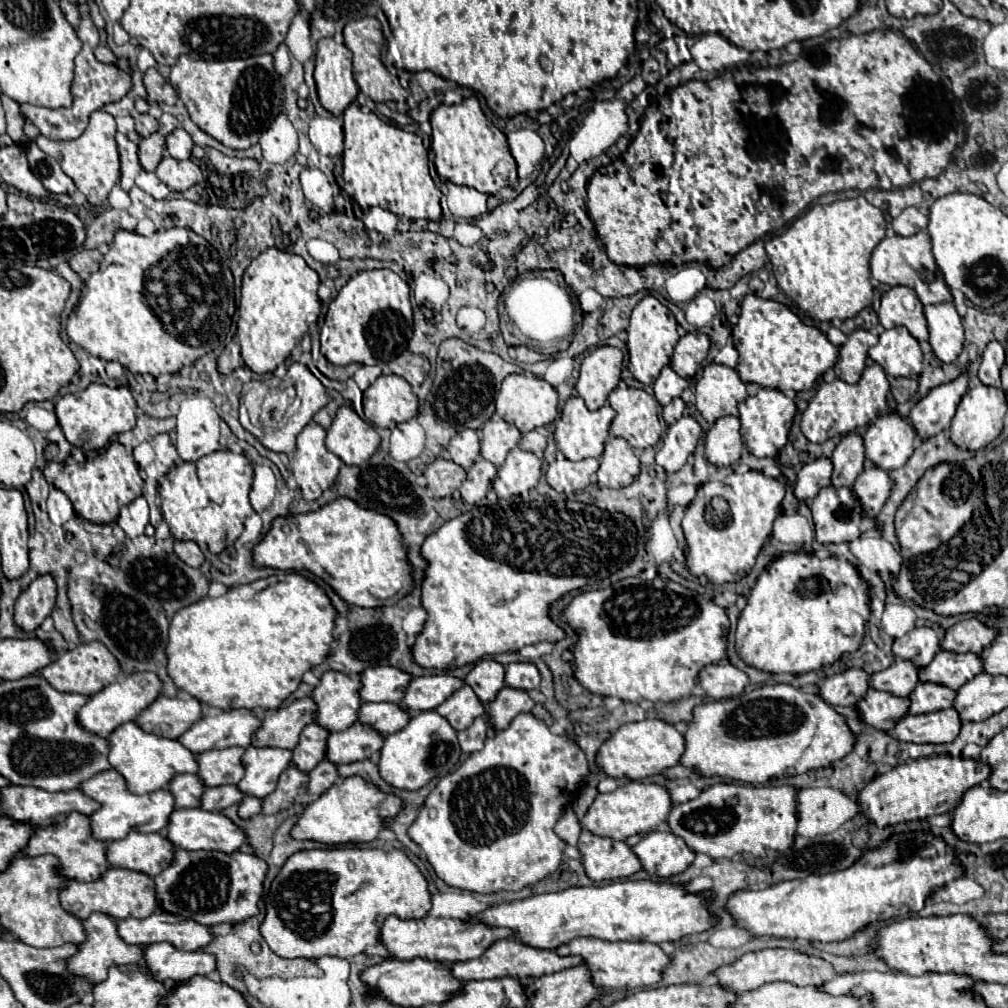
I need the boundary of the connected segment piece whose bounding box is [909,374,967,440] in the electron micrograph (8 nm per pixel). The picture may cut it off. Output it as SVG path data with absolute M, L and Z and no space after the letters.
M961 374L957 380L933 388L919 404L913 406L909 422L921 440L927 440L949 428L961 396L967 392L967 378Z

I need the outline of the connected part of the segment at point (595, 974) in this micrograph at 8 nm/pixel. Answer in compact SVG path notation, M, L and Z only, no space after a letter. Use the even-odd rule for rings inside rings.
M575 938L555 948L559 956L581 956L591 972L591 982L603 990L655 986L661 980L661 970L669 964L669 956L651 942L605 942L597 938Z

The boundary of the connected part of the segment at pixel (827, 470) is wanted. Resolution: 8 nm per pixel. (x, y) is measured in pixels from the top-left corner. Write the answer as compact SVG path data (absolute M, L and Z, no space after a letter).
M817 458L815 462L805 464L797 472L795 498L801 502L813 500L817 492L831 482L831 472L833 472L833 464L829 458Z

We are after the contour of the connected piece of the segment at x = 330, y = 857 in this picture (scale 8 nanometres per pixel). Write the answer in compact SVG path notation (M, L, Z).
M327 848L303 850L287 858L265 896L265 920L259 926L269 948L283 958L337 956L351 958L363 954L369 944L379 944L383 920L393 914L401 920L423 918L431 908L427 882L419 868L401 850L363 850L363 848Z

